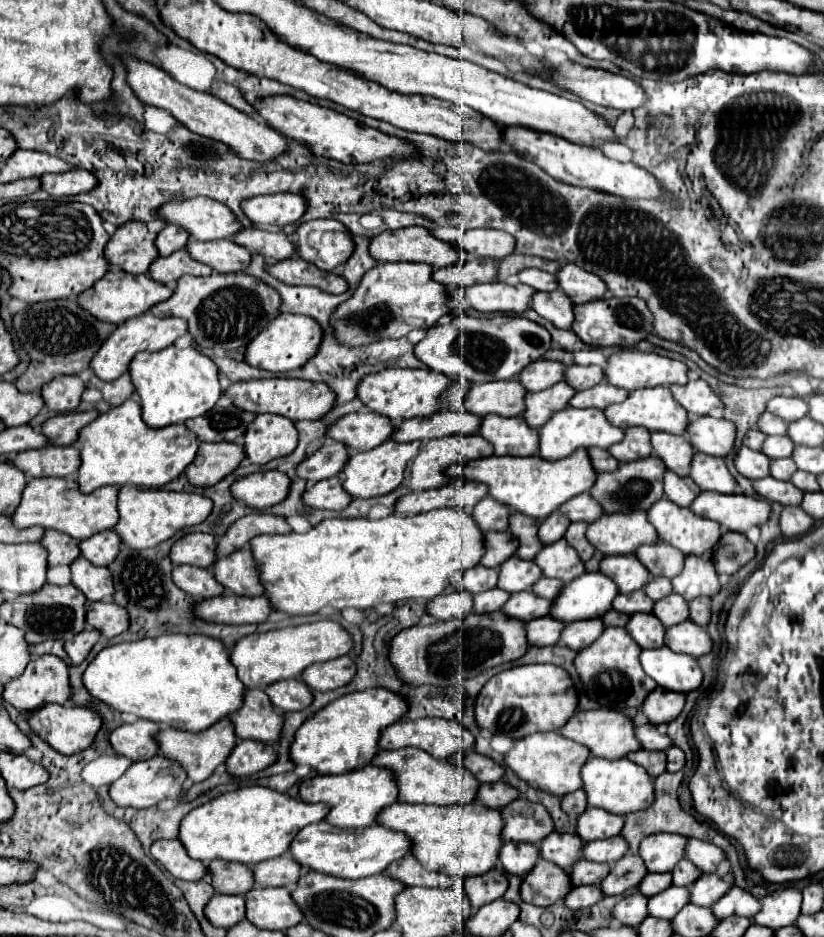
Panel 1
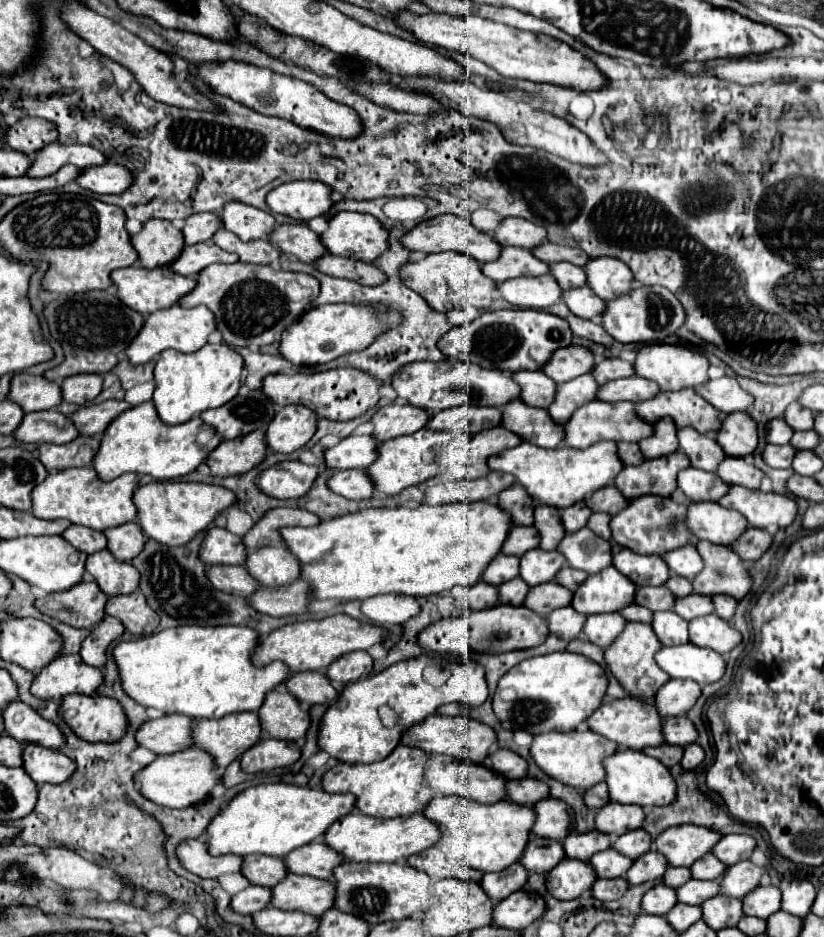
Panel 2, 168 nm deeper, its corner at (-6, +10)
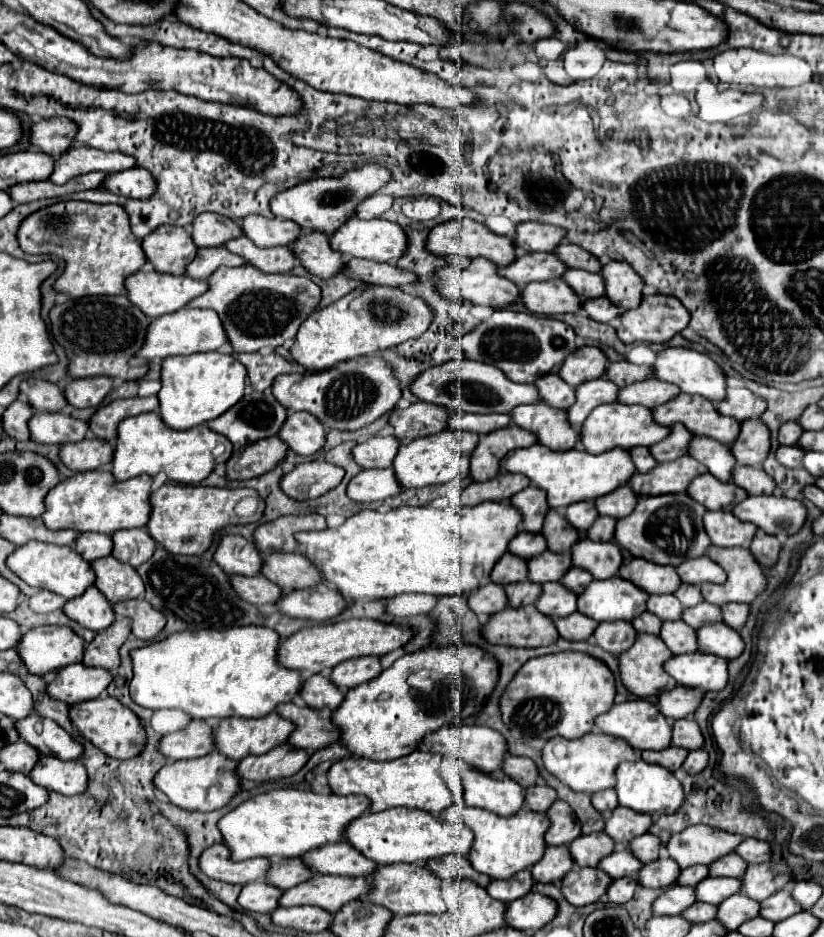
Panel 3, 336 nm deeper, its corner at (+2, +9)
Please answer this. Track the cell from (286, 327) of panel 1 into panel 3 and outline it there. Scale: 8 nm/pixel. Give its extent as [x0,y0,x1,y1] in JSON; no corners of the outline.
[290,284,432,372]

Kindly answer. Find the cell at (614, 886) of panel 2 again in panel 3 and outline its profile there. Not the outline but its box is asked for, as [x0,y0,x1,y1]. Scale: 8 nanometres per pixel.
[606,876,638,904]

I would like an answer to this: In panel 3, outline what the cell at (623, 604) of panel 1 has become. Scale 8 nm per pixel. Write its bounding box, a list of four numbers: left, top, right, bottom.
[648,594,684,620]

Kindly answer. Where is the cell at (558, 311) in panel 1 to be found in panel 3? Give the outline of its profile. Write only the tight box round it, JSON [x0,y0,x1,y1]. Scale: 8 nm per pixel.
[584,298,622,322]

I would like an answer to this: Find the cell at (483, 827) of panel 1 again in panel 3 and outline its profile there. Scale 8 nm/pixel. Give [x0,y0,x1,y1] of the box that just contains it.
[440,804,550,880]

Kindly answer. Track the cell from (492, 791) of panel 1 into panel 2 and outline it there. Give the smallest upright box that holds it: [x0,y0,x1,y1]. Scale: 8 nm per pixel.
[506,779,548,805]

